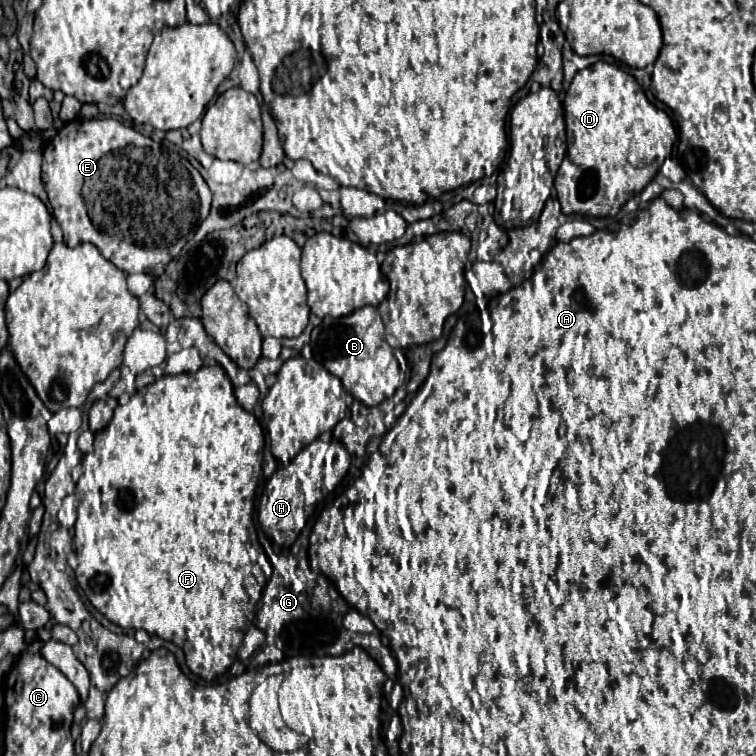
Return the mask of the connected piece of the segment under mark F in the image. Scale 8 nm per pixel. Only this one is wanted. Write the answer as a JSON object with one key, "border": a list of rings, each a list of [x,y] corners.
{"border":[[[203,365],[197,373],[163,375],[155,383],[147,385],[143,391],[129,397],[127,403],[117,405],[111,423],[95,433],[93,453],[85,455],[81,461],[83,475],[76,483],[74,495],[79,501],[75,523],[75,553],[79,567],[75,577],[85,591],[91,605],[101,611],[111,623],[123,629],[145,629],[149,635],[157,635],[165,641],[173,641],[185,651],[187,667],[205,681],[213,681],[223,675],[237,659],[243,635],[247,627],[253,625],[255,608],[264,585],[270,579],[273,566],[258,542],[255,521],[255,490],[262,474],[263,429],[253,413],[239,407],[231,379],[221,365]]]}

